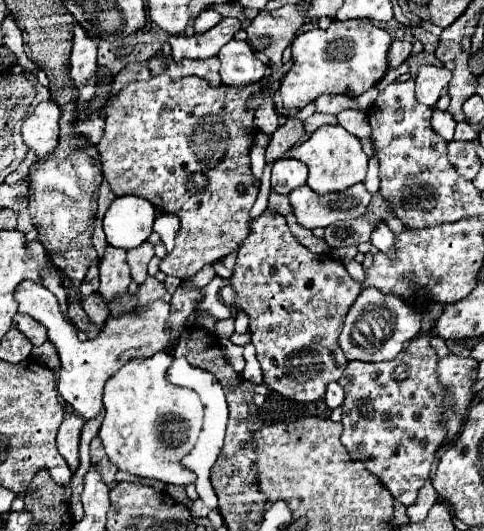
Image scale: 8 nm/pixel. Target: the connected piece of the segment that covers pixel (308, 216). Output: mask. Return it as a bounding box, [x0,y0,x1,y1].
[289,184,371,230]

